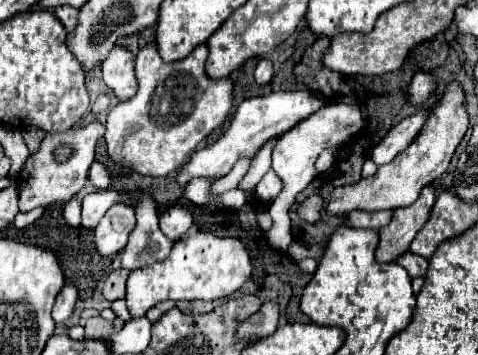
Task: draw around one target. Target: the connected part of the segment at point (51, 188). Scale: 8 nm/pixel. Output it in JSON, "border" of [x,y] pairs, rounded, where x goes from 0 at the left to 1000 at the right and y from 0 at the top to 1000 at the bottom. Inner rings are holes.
{"border":[[[192,341],[176,358],[151,358],[134,375],[96,375],[92,397],[84,403],[84,420],[59,442],[46,482],[38,487],[38,504],[33,504],[38,544],[42,544],[38,589],[46,600],[54,600],[75,583],[100,583],[109,572],[146,572],[151,555],[163,549],[163,538],[176,527],[176,515],[184,504],[184,476],[197,454],[201,403],[213,380],[218,380],[218,352],[205,341]],[[130,403],[142,403],[155,414],[155,437],[138,459],[121,459],[109,437],[113,420]]]}

